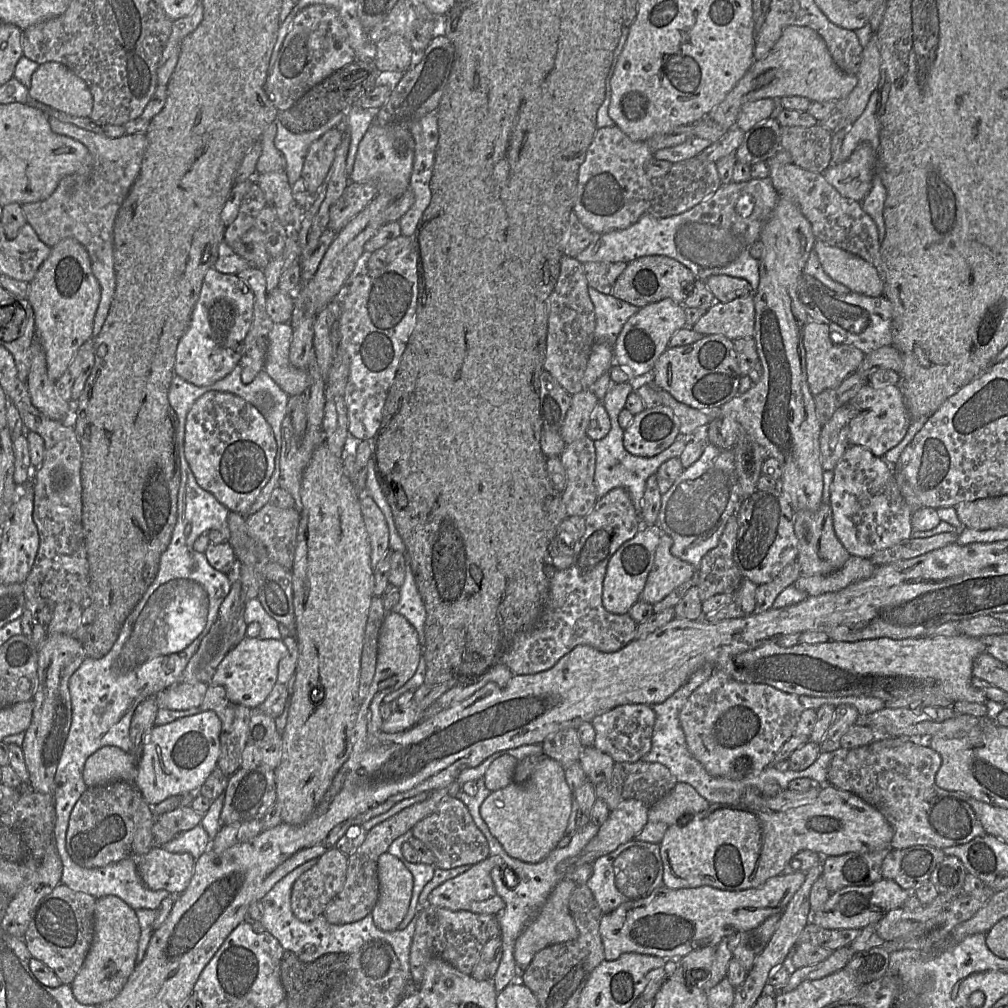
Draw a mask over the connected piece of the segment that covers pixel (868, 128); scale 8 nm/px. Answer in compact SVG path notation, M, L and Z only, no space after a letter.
M873 91L869 97L867 105L857 120L848 128L845 137L843 139L841 149L838 153L838 161L834 163L840 163L845 161L853 152L853 150L862 142L868 142L871 147L877 152L879 146L879 132L880 126L876 117L876 110L879 100L879 92Z

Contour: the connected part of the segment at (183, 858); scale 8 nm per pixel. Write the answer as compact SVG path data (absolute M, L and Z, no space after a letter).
M154 846L145 855L136 857L138 872L151 890L182 894L194 874L196 859L189 853L173 853Z

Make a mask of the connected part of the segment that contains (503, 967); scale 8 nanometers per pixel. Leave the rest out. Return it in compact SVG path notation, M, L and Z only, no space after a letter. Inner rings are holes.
M591 822L584 827L577 828L569 844L564 848L554 848L546 858L538 863L527 863L508 856L502 856L503 863L493 868L491 877L497 894L505 902L505 908L499 911L496 916L501 927L501 938L503 955L498 970L493 978L497 992L505 989L509 984L517 982L521 972L515 960L515 945L518 937L525 927L537 916L545 904L554 887L564 878L571 879L576 884L585 884L592 875L592 864L585 864L571 873L559 873L557 866L565 859L578 856L588 842L597 834L599 827ZM510 869L517 878L517 884L509 887L505 884L505 870Z

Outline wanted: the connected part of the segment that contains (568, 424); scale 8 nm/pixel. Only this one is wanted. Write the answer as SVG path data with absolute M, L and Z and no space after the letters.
M583 388L572 395L570 408L560 430L566 444L570 444L587 435L594 408L601 401L592 389Z

